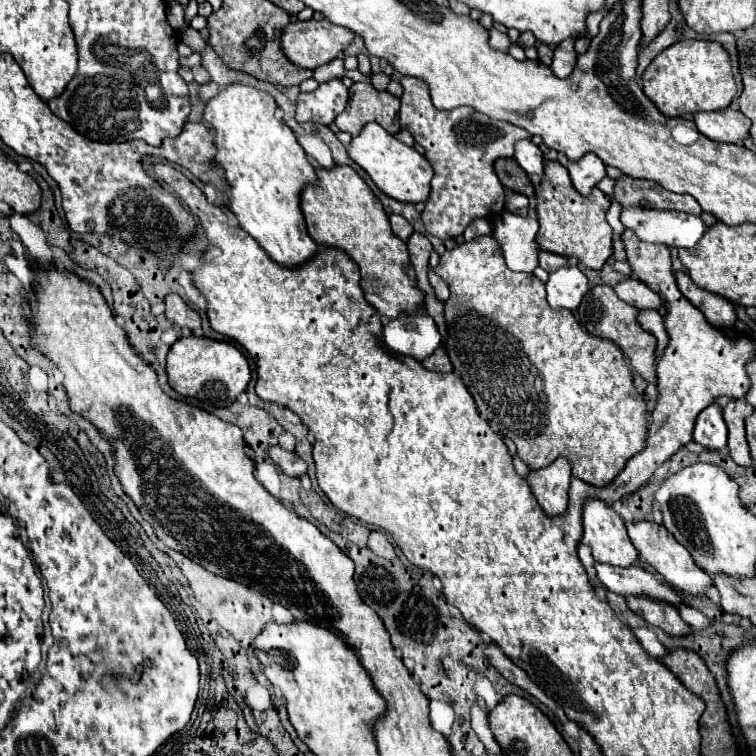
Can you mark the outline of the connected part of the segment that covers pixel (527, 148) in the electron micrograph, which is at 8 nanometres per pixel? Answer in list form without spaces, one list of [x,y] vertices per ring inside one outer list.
[[[519,140],[515,144],[515,156],[513,158],[529,176],[533,176],[533,174],[541,176],[543,174],[543,152],[531,140]]]

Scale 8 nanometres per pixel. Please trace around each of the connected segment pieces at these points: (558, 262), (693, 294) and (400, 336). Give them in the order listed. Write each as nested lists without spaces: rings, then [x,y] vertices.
[[[539,250],[539,266],[543,268],[543,270],[547,270],[547,272],[551,272],[551,270],[557,270],[557,268],[561,268],[561,266],[565,266],[567,264],[567,258],[563,258],[563,256],[557,256],[557,254],[549,254],[549,252],[541,252]]]
[[[677,272],[675,274],[677,278],[677,286],[681,290],[681,294],[693,304],[697,306],[703,316],[707,318],[707,322],[719,330],[725,330],[725,328],[733,328],[735,322],[737,322],[737,314],[735,314],[735,306],[723,298],[723,296],[717,296],[713,292],[707,292],[707,290],[701,290],[687,274],[683,272]]]
[[[425,308],[413,314],[401,312],[397,318],[383,324],[383,342],[395,354],[405,354],[415,360],[423,360],[441,346],[441,336],[435,320]]]

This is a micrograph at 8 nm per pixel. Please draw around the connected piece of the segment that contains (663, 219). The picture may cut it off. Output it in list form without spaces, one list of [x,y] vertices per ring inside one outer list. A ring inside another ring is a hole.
[[[623,208],[621,222],[645,242],[659,242],[665,246],[693,248],[705,232],[701,216],[679,210],[647,210]]]

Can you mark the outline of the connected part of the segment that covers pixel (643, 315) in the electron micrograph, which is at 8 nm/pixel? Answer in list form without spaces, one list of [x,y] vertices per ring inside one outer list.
[[[641,310],[639,316],[637,316],[637,322],[643,330],[647,330],[649,334],[653,334],[657,338],[657,350],[655,350],[655,358],[661,360],[665,348],[667,348],[667,342],[669,342],[669,336],[667,336],[667,330],[665,330],[665,320],[663,316],[657,312],[657,310]]]

